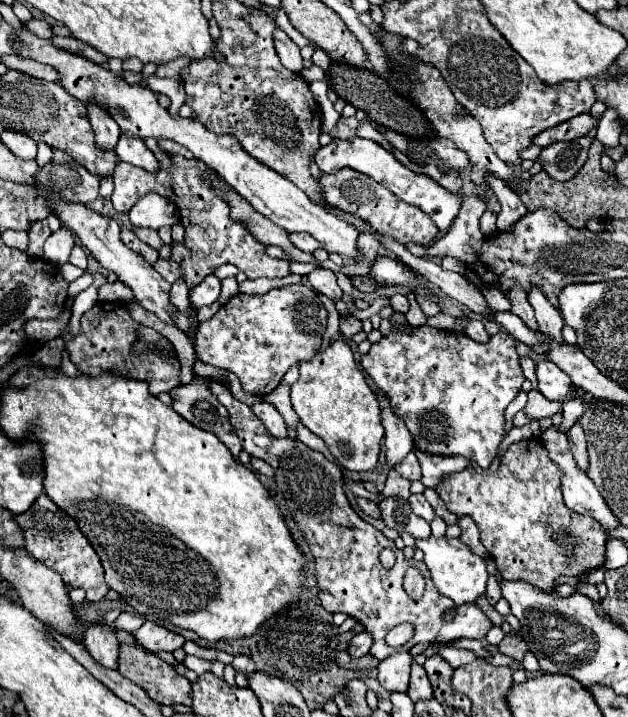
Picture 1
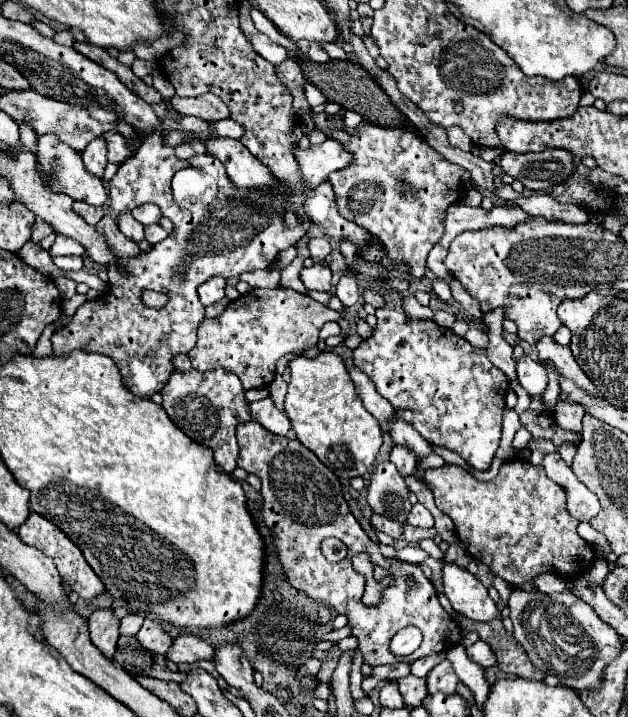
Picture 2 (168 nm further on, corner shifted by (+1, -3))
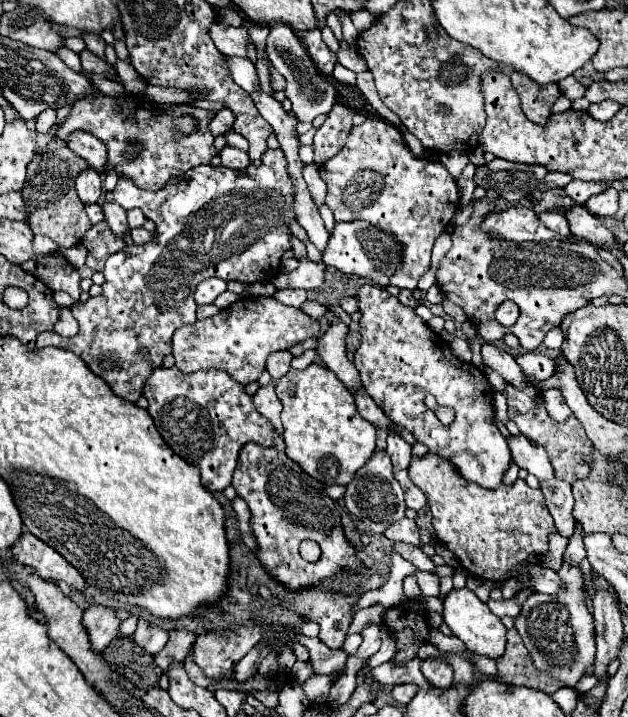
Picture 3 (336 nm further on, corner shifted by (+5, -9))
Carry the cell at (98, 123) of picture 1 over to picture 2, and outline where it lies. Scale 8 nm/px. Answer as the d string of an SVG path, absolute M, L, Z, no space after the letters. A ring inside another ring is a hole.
M103 135L97 137L95 141L91 141L81 155L83 155L83 163L85 163L87 171L101 177L103 169L107 165L107 141L103 139Z

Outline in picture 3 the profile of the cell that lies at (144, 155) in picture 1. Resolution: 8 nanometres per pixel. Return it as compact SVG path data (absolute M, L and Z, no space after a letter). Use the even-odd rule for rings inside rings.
M75 131L75 133L71 133L71 137L67 137L65 143L67 143L67 147L71 147L73 153L83 157L97 173L105 171L107 149L105 149L105 145L97 137L93 137L91 133Z

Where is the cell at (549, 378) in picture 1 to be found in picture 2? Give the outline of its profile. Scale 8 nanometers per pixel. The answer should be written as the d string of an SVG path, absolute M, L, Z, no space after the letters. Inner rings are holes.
M527 355L517 361L517 377L519 383L529 391L529 395L543 395L547 391L547 369L539 361L529 359Z

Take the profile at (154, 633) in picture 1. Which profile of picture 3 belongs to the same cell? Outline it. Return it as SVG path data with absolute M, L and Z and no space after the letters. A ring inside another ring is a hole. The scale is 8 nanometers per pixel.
M139 617L137 629L133 633L133 639L137 645L141 645L143 649L147 649L149 653L159 653L163 649L163 645L167 643L169 635L167 631L163 631L159 625L153 625L149 621L145 621L143 617Z

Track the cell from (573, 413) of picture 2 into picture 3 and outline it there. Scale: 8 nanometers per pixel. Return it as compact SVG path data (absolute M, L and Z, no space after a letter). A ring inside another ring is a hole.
M547 389L547 391L543 391L543 401L545 401L545 407L547 407L549 415L555 421L565 421L571 415L571 409L563 401L563 395L559 393L559 389Z

